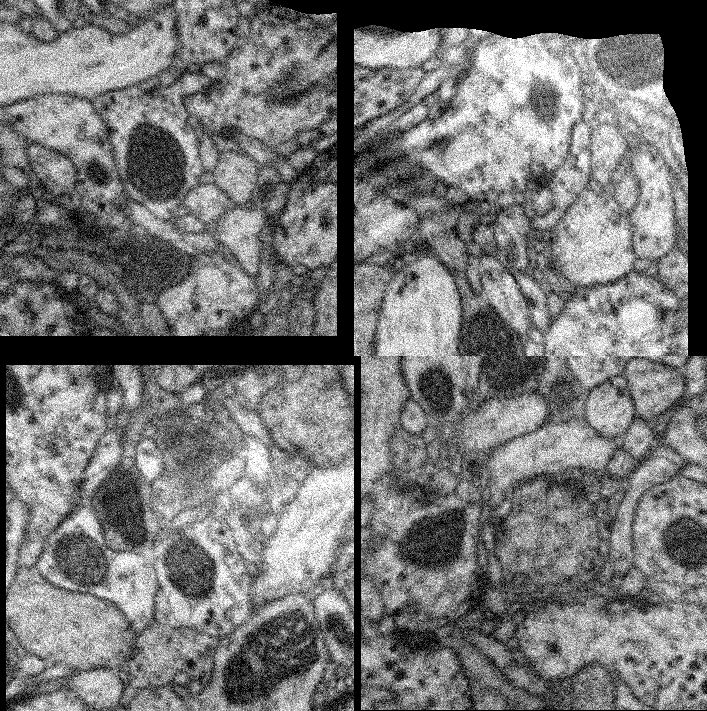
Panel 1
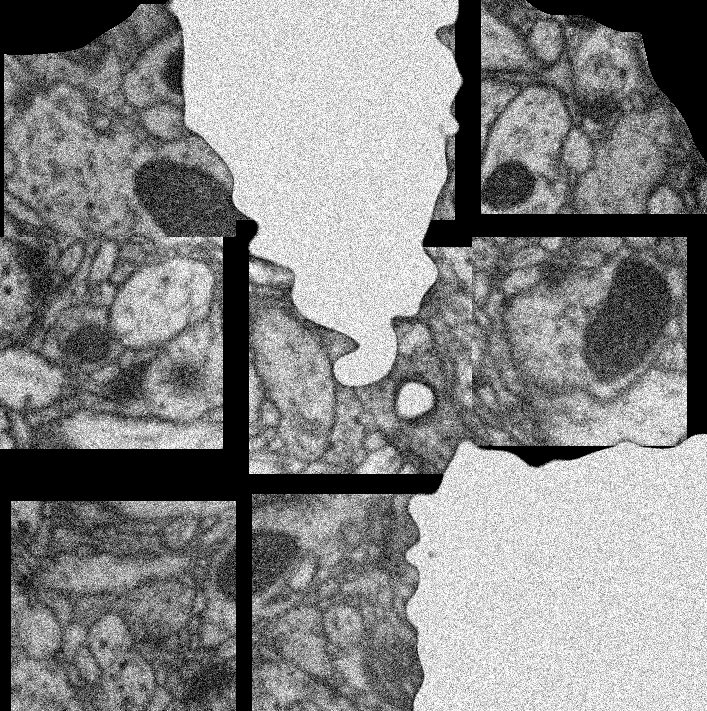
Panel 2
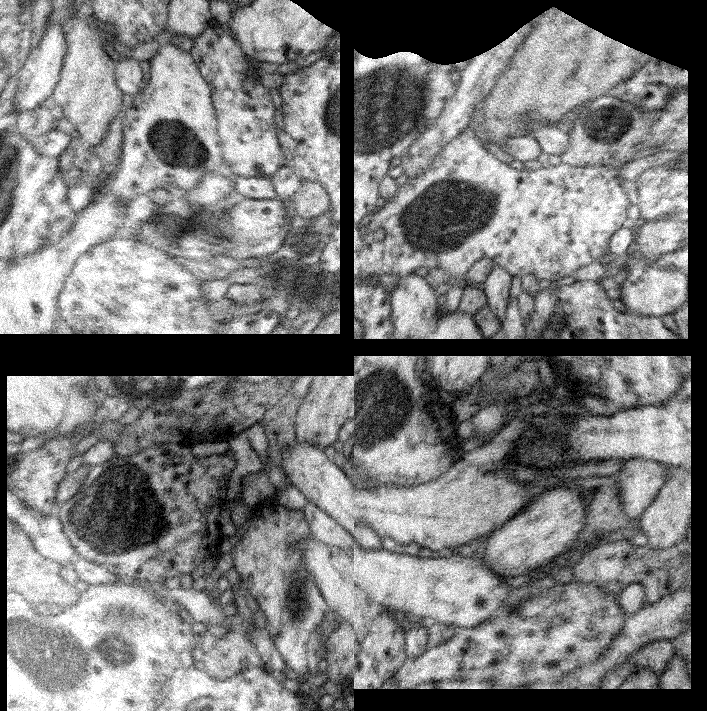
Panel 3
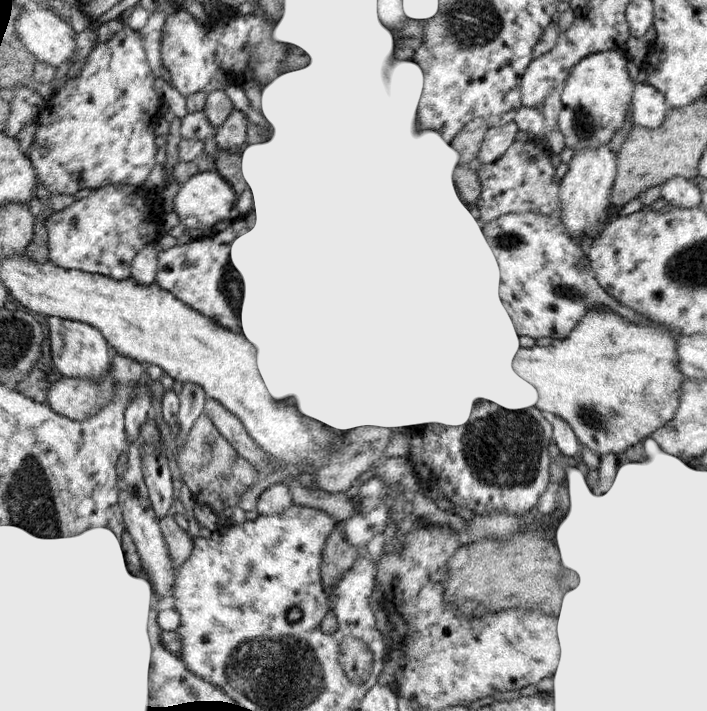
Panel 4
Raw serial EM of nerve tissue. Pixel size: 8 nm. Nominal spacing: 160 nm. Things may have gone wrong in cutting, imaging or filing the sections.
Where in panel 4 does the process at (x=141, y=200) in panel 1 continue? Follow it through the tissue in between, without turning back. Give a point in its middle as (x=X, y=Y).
(x=601, y=25)

